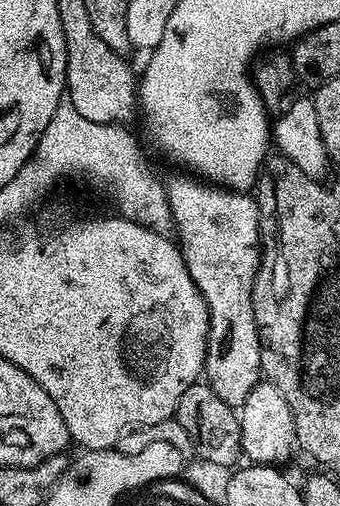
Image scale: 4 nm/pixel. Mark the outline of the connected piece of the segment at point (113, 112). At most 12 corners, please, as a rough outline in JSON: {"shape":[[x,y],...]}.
{"shape":[[95,32],[65,38],[68,105],[129,124],[139,78]]}

